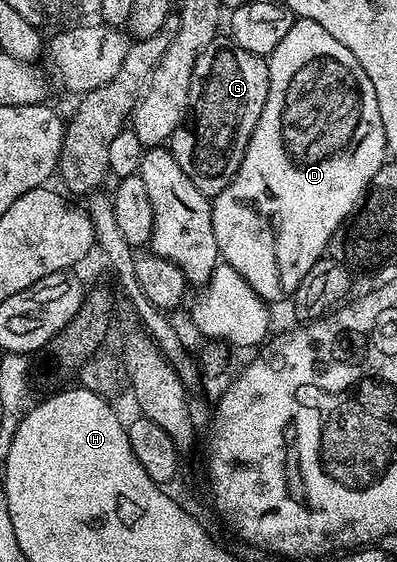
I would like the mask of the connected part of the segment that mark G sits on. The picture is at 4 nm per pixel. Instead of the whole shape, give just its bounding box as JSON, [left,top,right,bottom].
[172,38,269,197]

